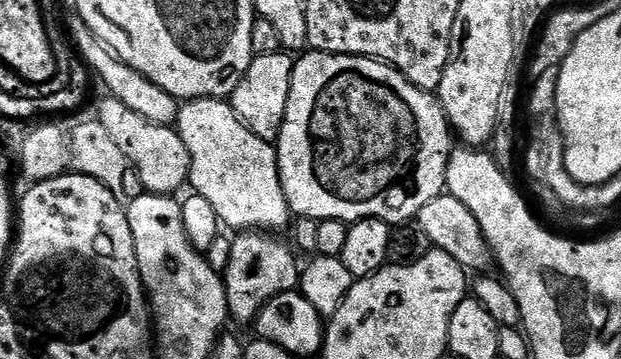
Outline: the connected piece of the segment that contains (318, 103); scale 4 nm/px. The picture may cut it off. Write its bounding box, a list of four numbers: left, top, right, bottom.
[277,50,453,224]

